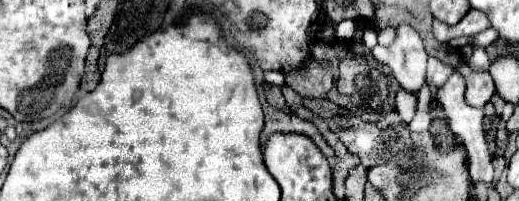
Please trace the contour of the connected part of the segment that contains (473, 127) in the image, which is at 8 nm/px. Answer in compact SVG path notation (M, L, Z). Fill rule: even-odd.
M453 72L451 78L437 90L437 100L441 102L447 118L449 118L449 128L451 132L465 144L467 148L467 154L469 154L469 172L471 172L471 178L475 182L483 180L483 182L491 182L493 180L493 164L491 164L491 152L489 152L489 146L487 146L487 138L483 134L483 112L481 110L475 110L471 106L465 104L463 100L463 94L465 94L465 80L459 72Z

